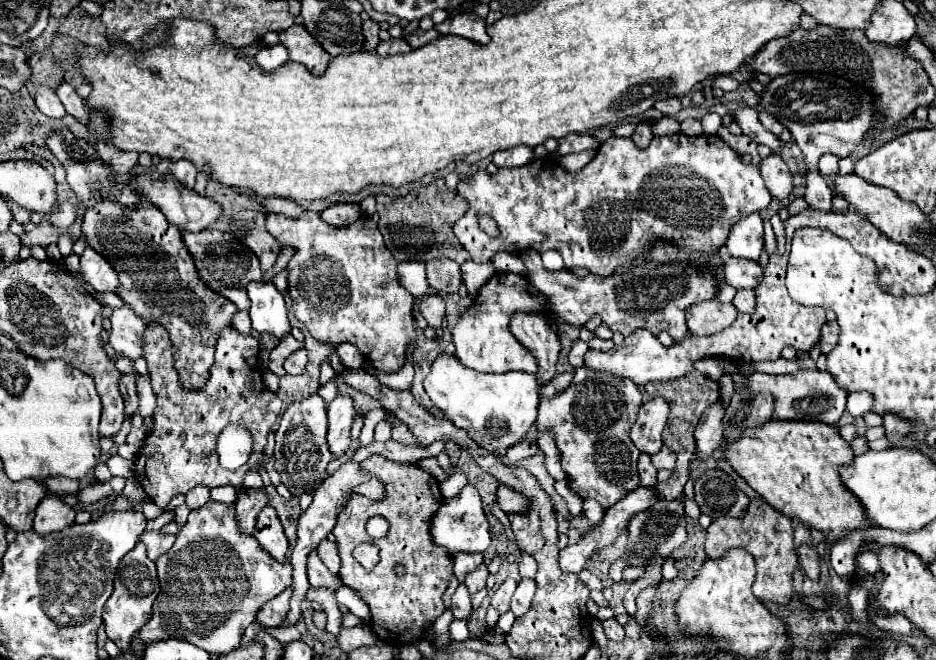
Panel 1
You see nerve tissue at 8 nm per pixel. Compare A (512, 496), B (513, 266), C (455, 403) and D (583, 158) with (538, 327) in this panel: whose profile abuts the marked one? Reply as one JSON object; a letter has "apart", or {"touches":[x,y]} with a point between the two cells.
{"A":"apart","B":"apart","C":{"touches":[536,379]},"D":"apart"}

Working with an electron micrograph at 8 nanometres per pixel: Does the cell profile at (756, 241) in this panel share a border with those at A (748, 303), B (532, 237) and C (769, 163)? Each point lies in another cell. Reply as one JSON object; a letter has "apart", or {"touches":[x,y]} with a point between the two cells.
{"A":"apart","B":{"touches":[736,224]},"C":"apart"}

